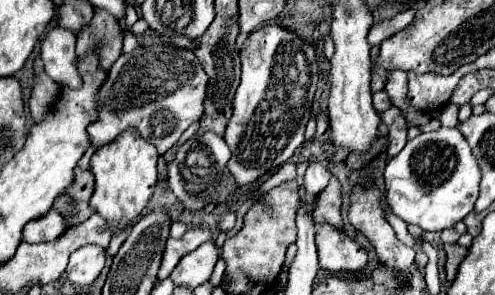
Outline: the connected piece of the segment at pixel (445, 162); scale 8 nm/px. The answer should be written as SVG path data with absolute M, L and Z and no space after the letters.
M442 126L436 132L424 132L408 140L384 168L386 202L392 212L404 222L416 224L428 232L452 228L472 212L478 198L478 184L478 162L458 128Z

